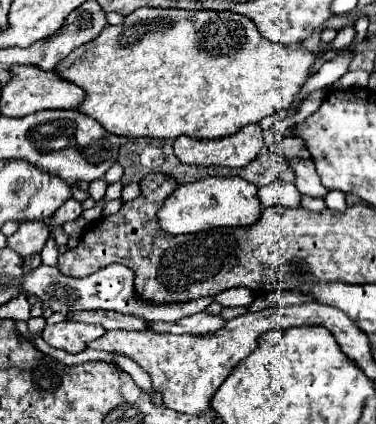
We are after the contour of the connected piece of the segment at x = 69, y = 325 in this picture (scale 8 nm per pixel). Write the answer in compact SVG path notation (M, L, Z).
M60 322L54 326L46 326L42 330L44 342L48 342L52 348L60 348L72 354L78 354L86 348L86 342L96 340L104 336L102 326L92 326L92 324L82 324L82 322Z

